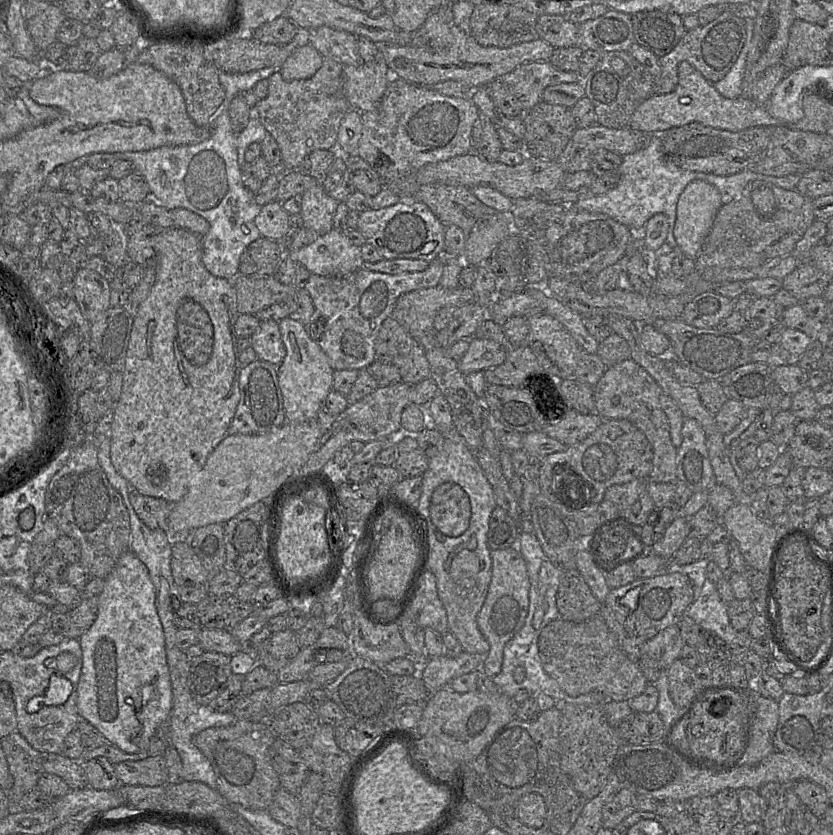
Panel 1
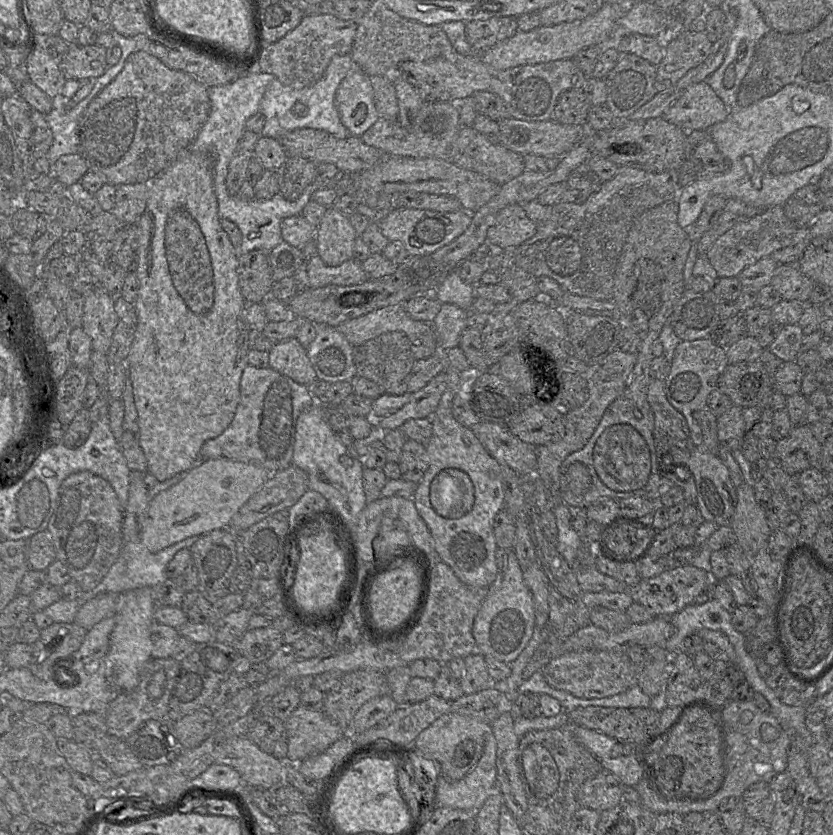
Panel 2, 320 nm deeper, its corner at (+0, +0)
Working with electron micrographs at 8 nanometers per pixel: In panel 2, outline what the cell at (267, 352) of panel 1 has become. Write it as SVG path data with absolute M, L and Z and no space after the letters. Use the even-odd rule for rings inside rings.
M295 337L273 345L269 351L269 367L310 389L317 379L307 348Z

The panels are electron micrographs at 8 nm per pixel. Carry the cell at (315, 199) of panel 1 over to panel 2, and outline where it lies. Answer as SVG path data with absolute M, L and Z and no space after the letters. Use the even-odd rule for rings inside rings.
M329 207L315 230L318 256L328 266L339 266L353 259L354 244L358 236L349 217Z

